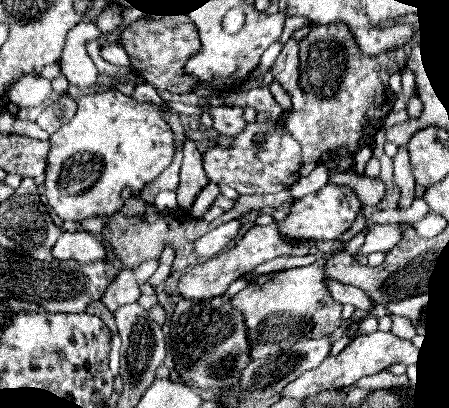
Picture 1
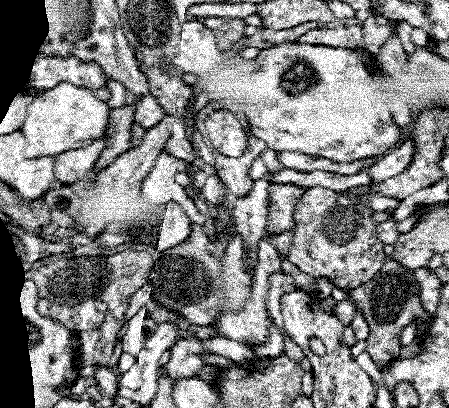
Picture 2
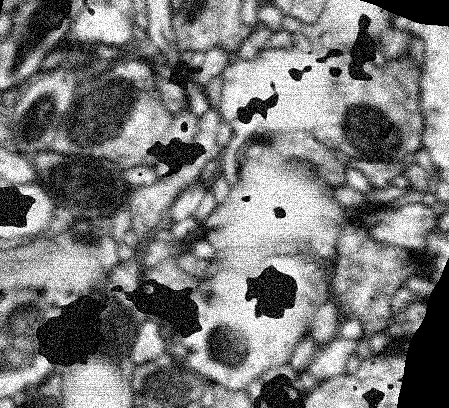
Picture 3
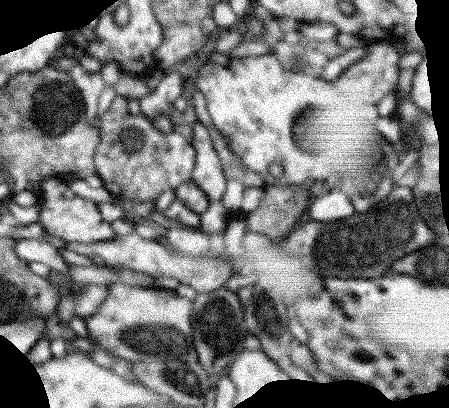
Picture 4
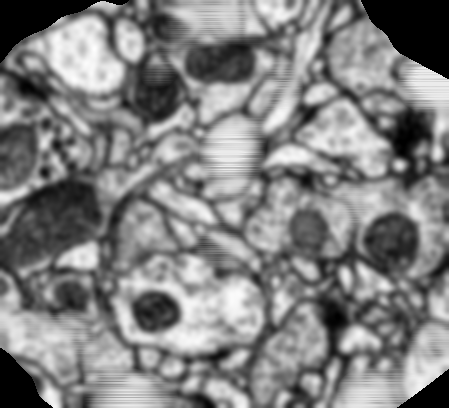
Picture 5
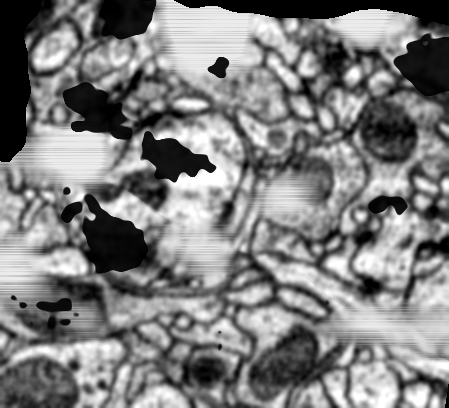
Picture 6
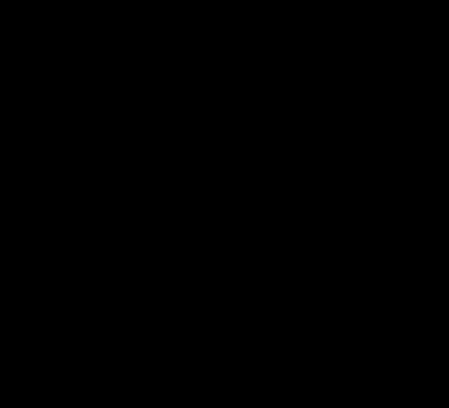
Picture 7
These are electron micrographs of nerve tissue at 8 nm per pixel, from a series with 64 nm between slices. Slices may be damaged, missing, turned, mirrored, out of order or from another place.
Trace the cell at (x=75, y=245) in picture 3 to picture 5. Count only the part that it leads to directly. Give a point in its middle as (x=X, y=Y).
(x=120, y=146)

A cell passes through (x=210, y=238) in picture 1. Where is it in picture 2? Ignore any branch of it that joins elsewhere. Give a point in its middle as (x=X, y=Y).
(x=213, y=191)

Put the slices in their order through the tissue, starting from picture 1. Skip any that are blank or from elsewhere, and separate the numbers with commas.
1, 4, 3, 5, 6, 2

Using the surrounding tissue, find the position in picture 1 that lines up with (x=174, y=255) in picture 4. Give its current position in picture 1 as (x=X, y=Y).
(x=233, y=247)

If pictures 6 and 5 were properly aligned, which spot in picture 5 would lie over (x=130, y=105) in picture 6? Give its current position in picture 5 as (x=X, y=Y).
(x=189, y=385)

